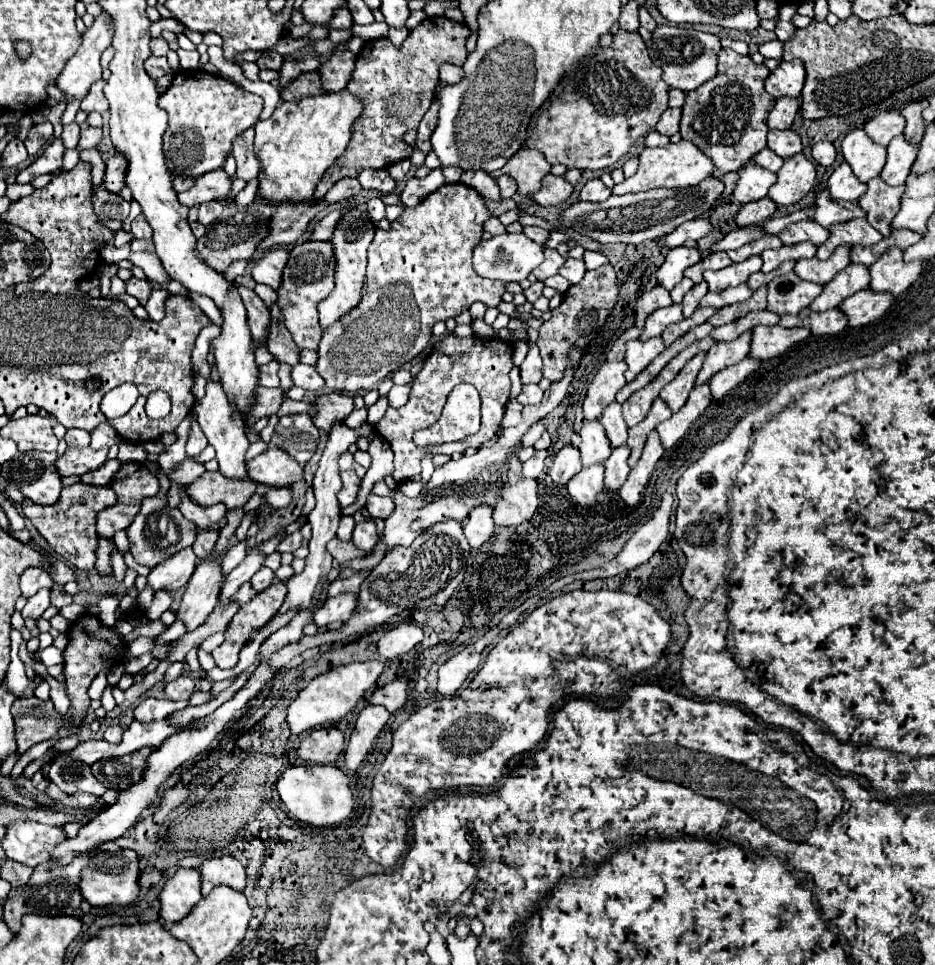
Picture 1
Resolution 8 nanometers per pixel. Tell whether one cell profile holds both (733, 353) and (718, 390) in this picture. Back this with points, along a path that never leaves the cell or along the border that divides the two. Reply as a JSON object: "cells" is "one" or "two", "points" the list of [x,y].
{"cells":"two","points":[[708,384],[709,380],[717,375],[717,372],[733,367],[735,364],[740,364],[748,357]]}

